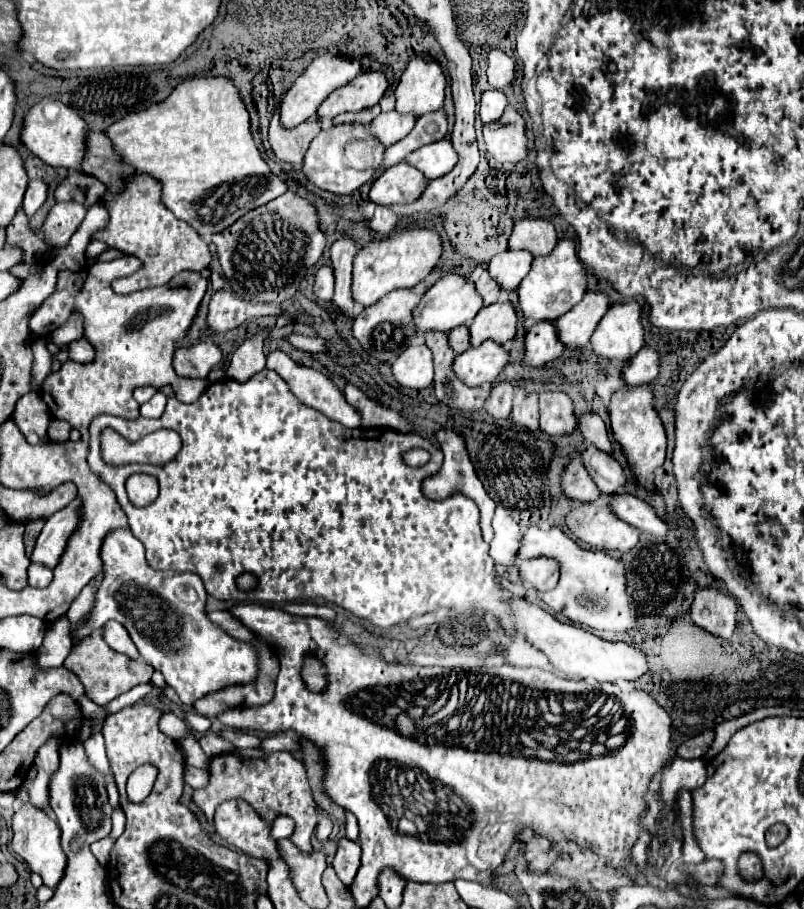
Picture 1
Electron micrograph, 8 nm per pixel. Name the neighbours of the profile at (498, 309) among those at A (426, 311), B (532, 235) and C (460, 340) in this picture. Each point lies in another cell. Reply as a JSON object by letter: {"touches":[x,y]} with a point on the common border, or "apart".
{"A":{"touches":[475,315]},"B":"apart","C":{"touches":[469,335]}}

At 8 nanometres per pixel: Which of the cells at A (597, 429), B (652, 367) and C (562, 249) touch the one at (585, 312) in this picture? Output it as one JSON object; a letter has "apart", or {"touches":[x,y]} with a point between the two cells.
{"A":"apart","B":"apart","C":{"touches":[572,307]}}

